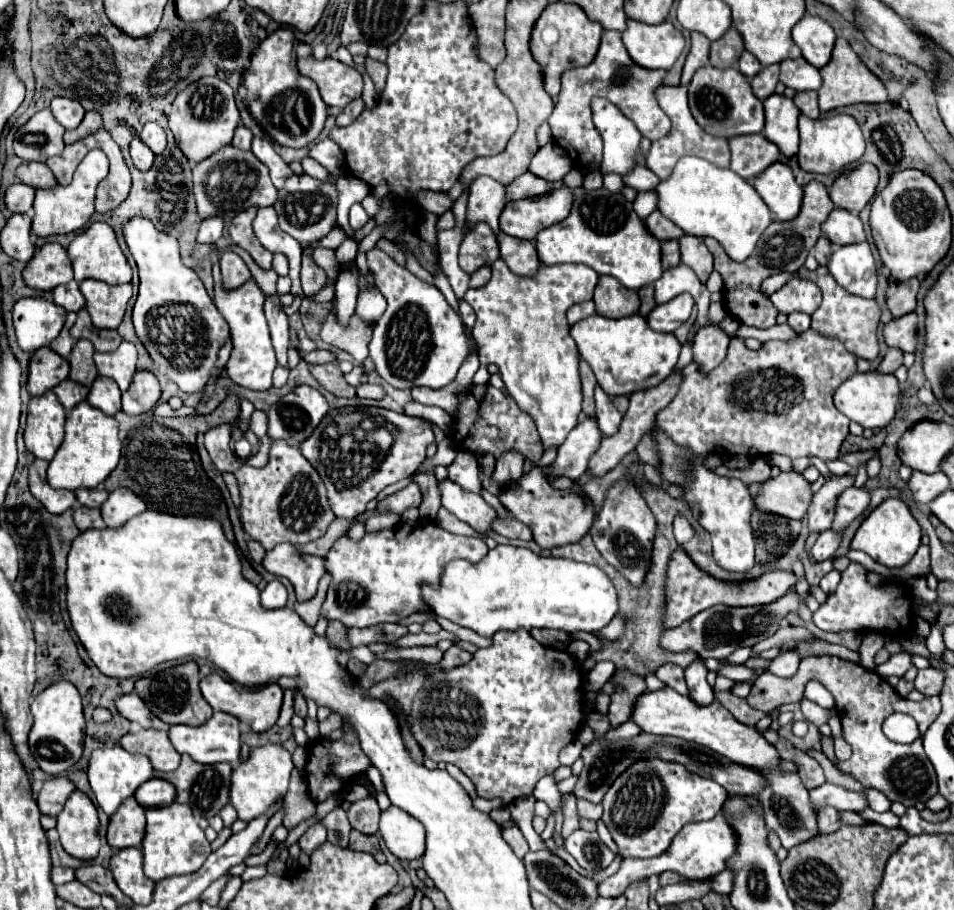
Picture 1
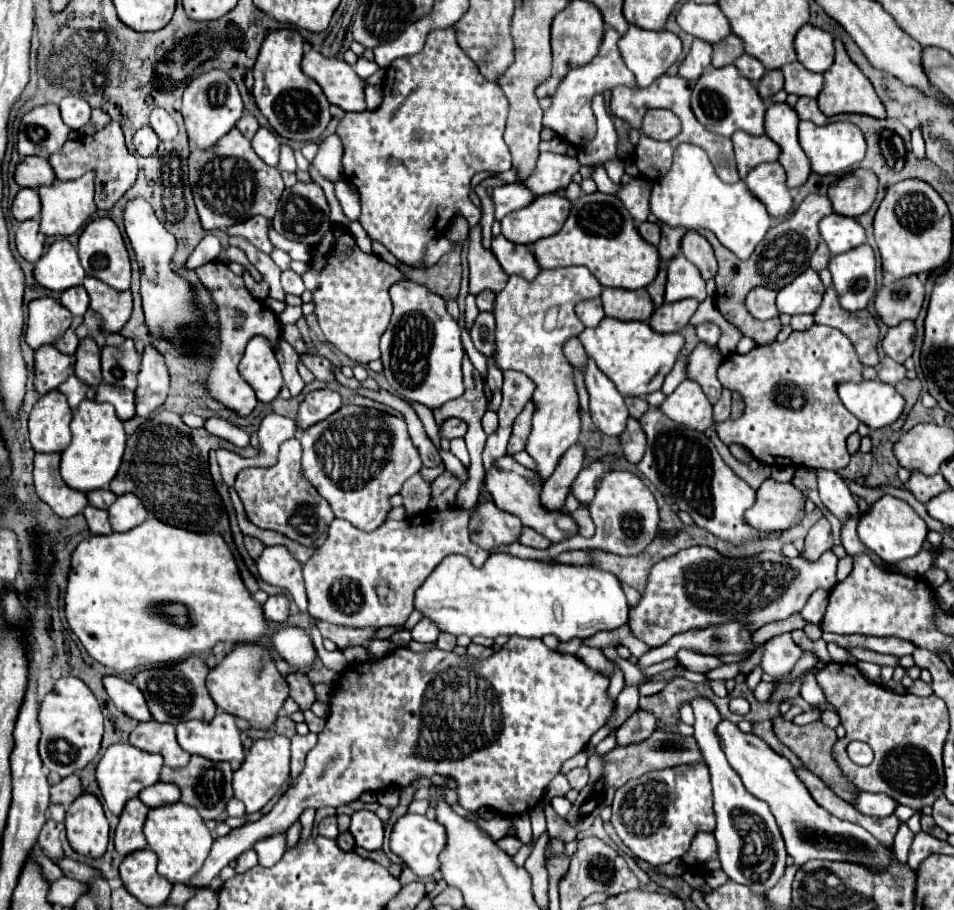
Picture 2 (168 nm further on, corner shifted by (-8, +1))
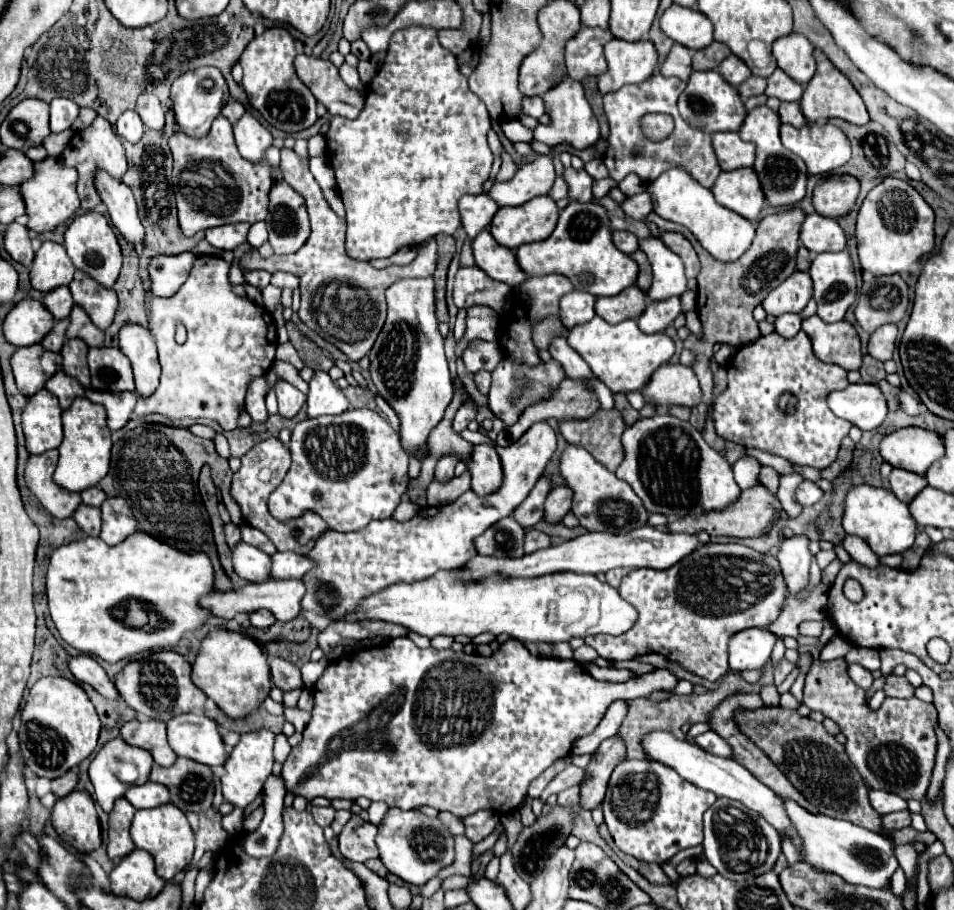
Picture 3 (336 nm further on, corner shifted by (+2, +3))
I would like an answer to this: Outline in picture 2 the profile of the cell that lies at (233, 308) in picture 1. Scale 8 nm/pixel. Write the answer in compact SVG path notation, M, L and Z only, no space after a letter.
M262 335L248 341L238 371L254 389L258 401L264 403L270 403L284 385L272 343Z

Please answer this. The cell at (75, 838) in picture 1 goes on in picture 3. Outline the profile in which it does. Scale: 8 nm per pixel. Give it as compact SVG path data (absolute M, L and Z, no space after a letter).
M76 789L56 801L52 809L52 825L66 845L82 853L90 853L102 843L96 807L84 789Z

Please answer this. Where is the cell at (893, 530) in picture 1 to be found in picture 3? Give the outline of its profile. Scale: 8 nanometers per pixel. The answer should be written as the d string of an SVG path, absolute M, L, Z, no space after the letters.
M856 485L848 491L844 501L844 515L842 527L848 535L856 535L864 539L876 555L890 555L890 553L904 553L914 543L916 523L908 511L908 505L894 499L894 493L884 487L872 485Z

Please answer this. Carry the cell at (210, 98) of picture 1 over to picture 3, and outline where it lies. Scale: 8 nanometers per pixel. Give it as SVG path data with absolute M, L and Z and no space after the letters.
M198 67L198 69L186 71L184 75L180 75L172 83L172 95L170 95L174 117L176 117L180 131L186 135L192 135L192 137L206 135L206 131L210 131L212 121L222 111L228 97L230 97L228 85L216 67Z

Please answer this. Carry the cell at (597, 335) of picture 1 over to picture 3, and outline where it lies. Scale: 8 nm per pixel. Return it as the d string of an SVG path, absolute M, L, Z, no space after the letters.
M594 317L592 321L570 329L568 345L588 363L596 379L600 379L612 393L640 391L646 385L646 379L650 379L650 375L674 355L674 341L666 333L646 335L638 329L634 319L610 325L602 317Z

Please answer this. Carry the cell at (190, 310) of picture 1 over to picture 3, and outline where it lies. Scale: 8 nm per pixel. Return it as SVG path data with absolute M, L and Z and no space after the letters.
M96 171L94 177L96 191L102 199L102 203L108 209L108 215L114 223L114 227L130 241L142 241L144 239L144 227L138 217L136 199L128 185L124 185L120 179L110 177L106 171Z

